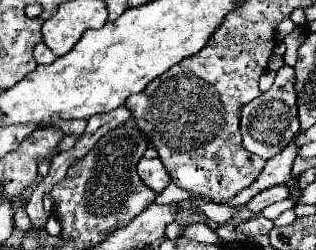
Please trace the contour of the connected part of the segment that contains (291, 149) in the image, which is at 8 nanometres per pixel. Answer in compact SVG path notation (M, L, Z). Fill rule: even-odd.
M288 143L288 147L282 149L274 159L268 159L268 163L266 163L264 171L260 173L260 177L248 189L240 191L238 197L232 199L228 205L244 205L254 195L258 195L260 191L264 191L266 187L284 185L290 179L290 171L292 171L292 163L294 163L296 153L298 153L298 147L294 143Z

